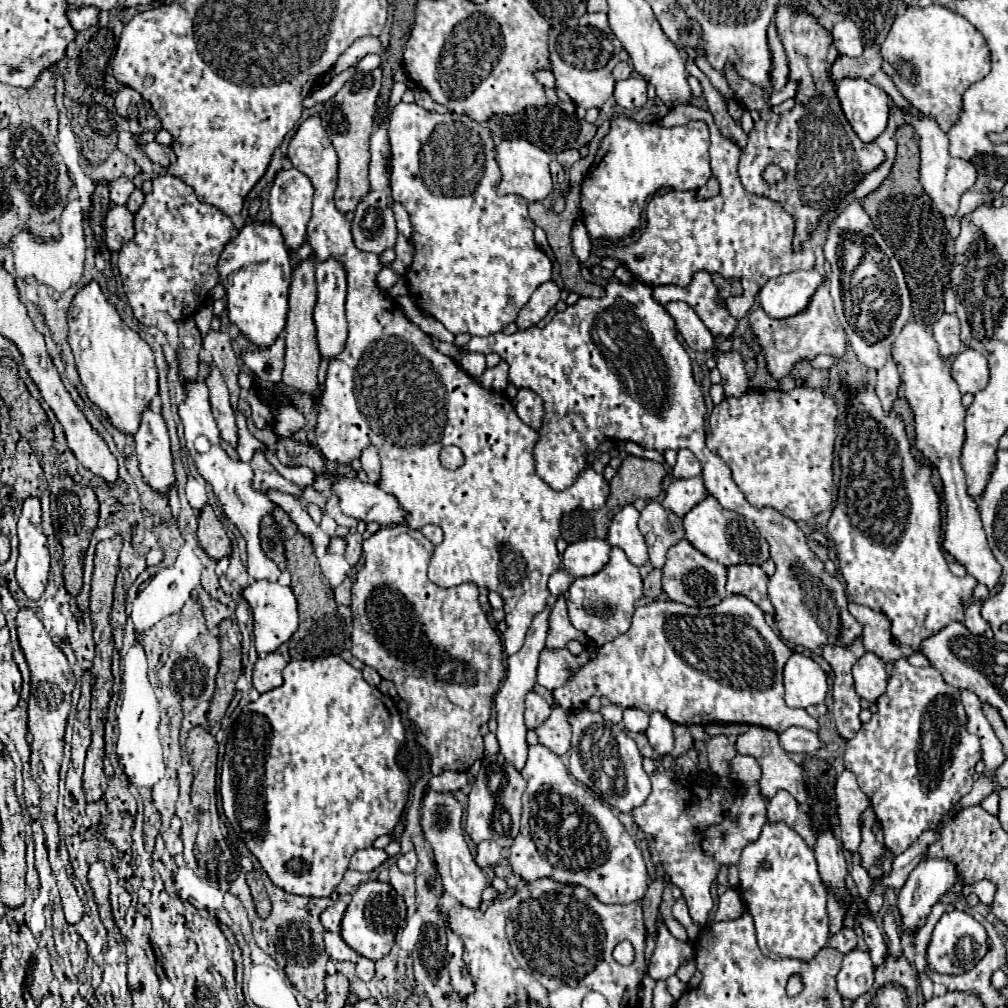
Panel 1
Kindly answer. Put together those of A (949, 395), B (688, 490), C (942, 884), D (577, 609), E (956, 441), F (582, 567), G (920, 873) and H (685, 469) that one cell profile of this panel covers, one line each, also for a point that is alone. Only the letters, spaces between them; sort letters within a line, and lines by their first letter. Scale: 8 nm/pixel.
A E
B
C G
D
F
H

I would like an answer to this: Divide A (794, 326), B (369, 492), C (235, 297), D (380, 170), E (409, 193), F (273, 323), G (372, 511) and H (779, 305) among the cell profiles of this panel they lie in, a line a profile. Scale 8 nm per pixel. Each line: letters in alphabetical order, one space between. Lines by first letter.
A
B G
C F
D
E
H

